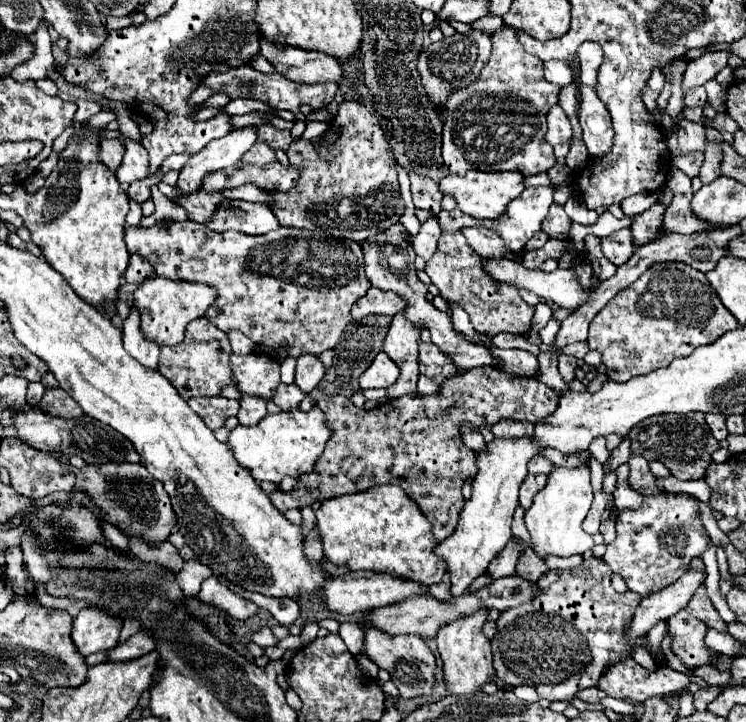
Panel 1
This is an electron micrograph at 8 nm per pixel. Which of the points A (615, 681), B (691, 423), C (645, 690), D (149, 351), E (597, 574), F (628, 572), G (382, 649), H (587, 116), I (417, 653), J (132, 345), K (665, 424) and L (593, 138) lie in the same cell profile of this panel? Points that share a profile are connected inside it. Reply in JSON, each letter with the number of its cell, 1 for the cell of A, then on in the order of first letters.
{"A":1,"B":2,"C":1,"D":3,"E":4,"F":5,"G":6,"H":7,"I":6,"J":3,"K":2,"L":7}

